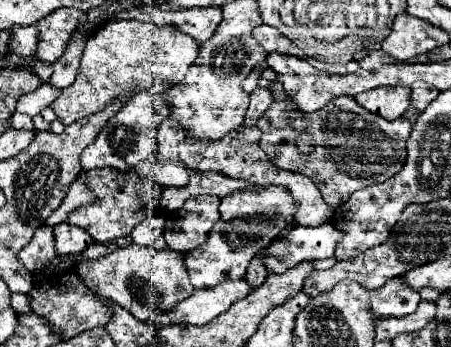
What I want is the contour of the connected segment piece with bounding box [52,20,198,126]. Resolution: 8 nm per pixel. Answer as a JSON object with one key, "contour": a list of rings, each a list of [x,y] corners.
{"contour":[[[110,20],[96,34],[88,38],[82,52],[82,62],[78,68],[76,80],[72,86],[62,90],[58,100],[54,100],[52,110],[56,112],[58,120],[68,126],[84,116],[90,116],[102,110],[116,96],[122,96],[134,88],[146,88],[145,92],[148,94],[163,94],[170,86],[177,84],[180,78],[184,78],[184,74],[188,72],[188,66],[196,60],[196,56],[198,56],[198,42],[192,40],[192,36],[178,32],[178,28],[174,26],[158,28],[156,24],[146,24],[140,20]]]}

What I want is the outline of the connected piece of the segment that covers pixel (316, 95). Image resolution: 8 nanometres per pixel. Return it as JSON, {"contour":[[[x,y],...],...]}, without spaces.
{"contour":[[[272,52],[266,56],[266,64],[276,70],[278,74],[278,80],[284,84],[284,88],[288,90],[288,94],[294,98],[294,102],[304,110],[304,112],[316,112],[320,108],[324,108],[326,104],[332,102],[332,98],[340,96],[340,94],[346,94],[346,96],[356,96],[364,90],[370,90],[372,88],[380,86],[390,86],[388,84],[388,67],[394,67],[394,65],[385,65],[378,70],[369,71],[359,68],[357,72],[346,73],[344,75],[328,74],[312,68],[308,62],[296,58],[296,56],[284,56],[284,54],[278,54],[278,52]]]}

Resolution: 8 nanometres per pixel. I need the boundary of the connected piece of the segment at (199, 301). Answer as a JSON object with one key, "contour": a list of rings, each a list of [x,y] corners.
{"contour":[[[226,280],[214,288],[204,288],[204,290],[194,290],[190,298],[182,300],[176,304],[170,312],[164,312],[154,320],[156,328],[166,326],[166,324],[194,324],[194,326],[204,326],[212,322],[216,316],[226,312],[236,300],[244,298],[246,294],[252,292],[252,286],[242,280]]]}

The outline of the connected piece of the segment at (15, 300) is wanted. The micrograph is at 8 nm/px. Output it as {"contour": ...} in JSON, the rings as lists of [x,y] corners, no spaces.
{"contour":[[[12,294],[12,308],[22,316],[26,312],[32,312],[30,308],[30,296],[28,294]]]}

